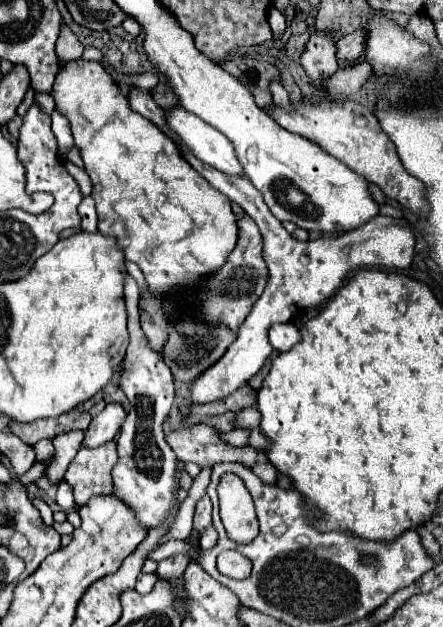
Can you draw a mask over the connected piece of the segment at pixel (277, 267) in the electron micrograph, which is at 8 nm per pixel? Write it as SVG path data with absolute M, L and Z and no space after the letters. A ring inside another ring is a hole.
M133 88L129 94L129 104L131 108L145 116L147 120L151 120L157 128L161 128L181 150L183 158L213 186L217 188L221 194L225 194L229 200L237 202L259 226L261 234L263 234L263 258L267 262L269 268L269 284L263 292L263 296L255 302L253 310L249 312L249 316L245 318L245 322L239 326L237 338L235 342L229 346L229 350L225 352L225 356L211 366L207 372L203 372L193 384L191 384L191 396L189 396L189 406L197 406L197 404L207 404L207 402L215 402L221 398L227 398L229 394L233 394L239 386L243 386L251 376L255 376L259 372L259 368L265 364L265 360L269 358L269 354L273 352L269 340L267 340L267 330L277 324L277 322L289 322L291 316L299 310L299 308L315 308L323 302L327 302L343 284L343 280L347 278L349 272L363 268L363 266L387 266L387 268L409 268L411 264L411 256L413 256L413 246L415 246L415 238L411 232L411 226L407 224L407 220L395 220L389 216L375 216L371 222L359 226L357 230L339 234L339 236L325 236L325 238L317 238L317 240L307 240L307 242L299 242L295 240L283 226L281 222L267 210L267 204L263 202L259 190L255 186L251 186L251 182L247 178L233 178L233 176L225 176L219 170L199 162L195 158L195 154L183 146L177 138L177 134L173 134L167 128L167 120L165 120L165 112L151 100L151 94L139 88Z

